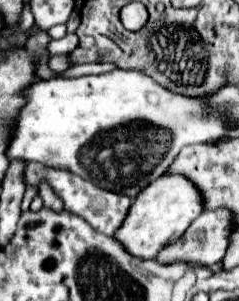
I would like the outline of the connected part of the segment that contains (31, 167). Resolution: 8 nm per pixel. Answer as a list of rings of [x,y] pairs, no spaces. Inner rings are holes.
[[[33,161],[27,163],[25,177],[27,177],[27,183],[31,183],[31,185],[39,185],[39,181],[47,179],[47,183],[49,183],[49,185],[55,189],[55,193],[59,193],[59,197],[63,199],[65,209],[71,211],[71,213],[77,213],[79,217],[83,217],[83,219],[85,219],[95,231],[99,231],[99,233],[115,235],[115,231],[123,225],[123,221],[125,221],[125,217],[127,217],[127,211],[129,211],[129,207],[131,207],[131,199],[129,199],[129,197],[123,197],[123,195],[119,195],[119,193],[111,193],[111,191],[99,189],[97,185],[91,185],[89,181],[83,181],[81,177],[75,177],[73,173],[59,171],[59,169],[51,169],[51,167],[33,163]]]

